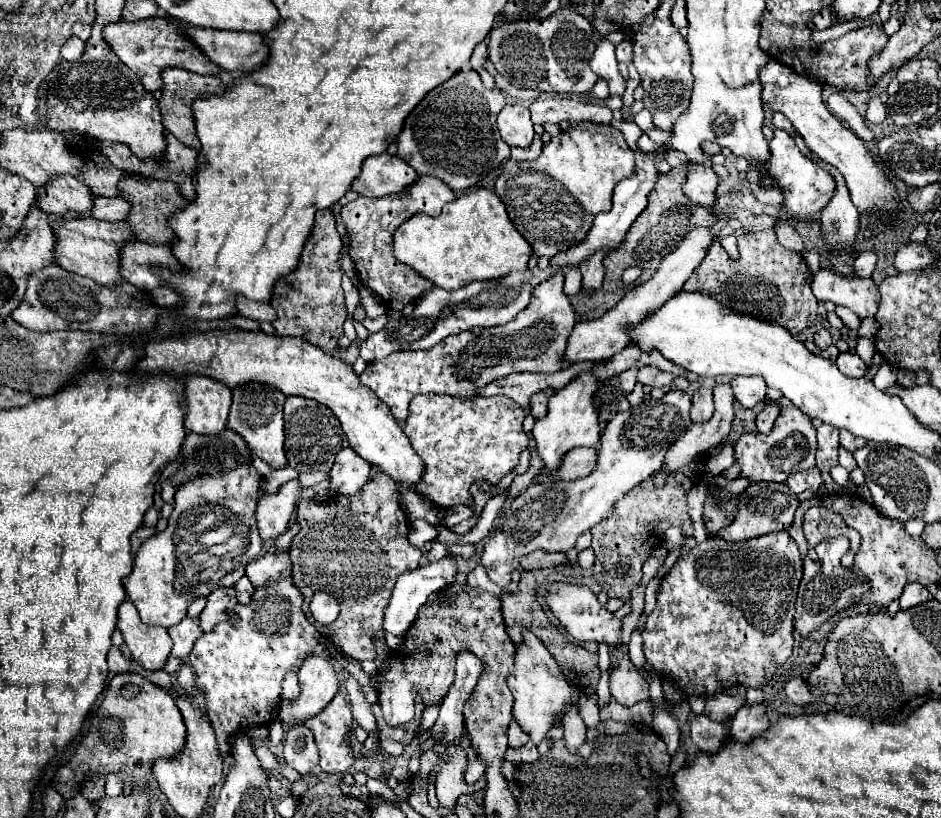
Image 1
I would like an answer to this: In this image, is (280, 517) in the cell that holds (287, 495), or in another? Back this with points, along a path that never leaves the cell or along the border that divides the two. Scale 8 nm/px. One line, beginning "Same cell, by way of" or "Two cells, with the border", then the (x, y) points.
Same cell, by way of (284, 506)

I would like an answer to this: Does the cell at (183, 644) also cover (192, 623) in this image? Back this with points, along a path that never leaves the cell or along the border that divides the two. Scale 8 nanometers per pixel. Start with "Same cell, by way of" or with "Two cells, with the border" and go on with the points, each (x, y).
Same cell, by way of (188, 634)

